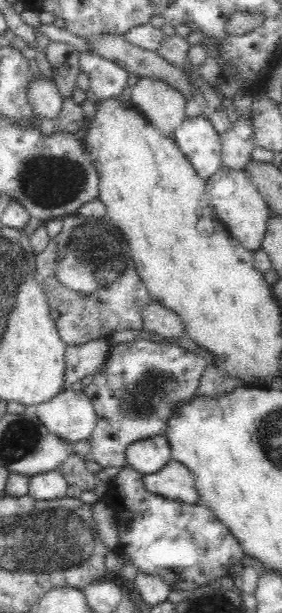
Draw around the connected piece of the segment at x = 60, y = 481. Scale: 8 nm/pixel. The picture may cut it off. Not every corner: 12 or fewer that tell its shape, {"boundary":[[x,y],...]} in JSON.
{"boundary":[[58,470],[29,477],[29,492],[39,501],[69,496],[69,484]]}

